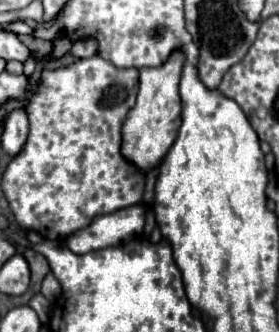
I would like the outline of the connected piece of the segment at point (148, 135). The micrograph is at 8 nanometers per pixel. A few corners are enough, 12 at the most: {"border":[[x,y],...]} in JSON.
{"border":[[183,53],[141,69],[121,155],[141,173],[181,127]]}

